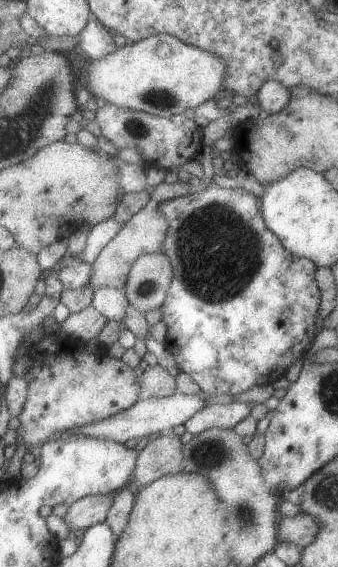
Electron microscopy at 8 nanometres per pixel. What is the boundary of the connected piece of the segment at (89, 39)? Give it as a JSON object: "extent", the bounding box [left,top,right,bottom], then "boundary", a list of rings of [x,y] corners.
{"extent":[77,17,118,60],"boundary":[[[94,17],[88,18],[85,27],[79,32],[77,56],[83,60],[101,59],[113,53],[118,47],[113,43],[113,33],[105,29]]]}

